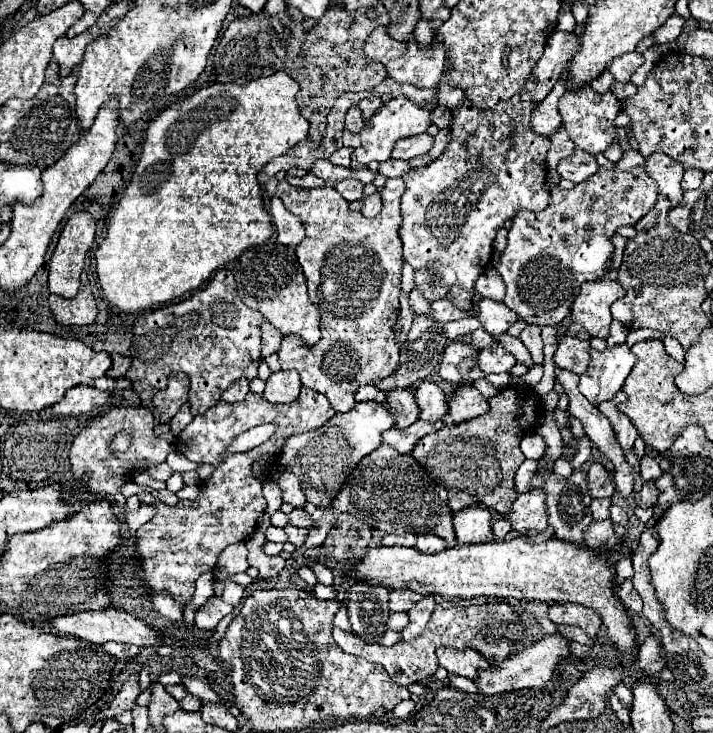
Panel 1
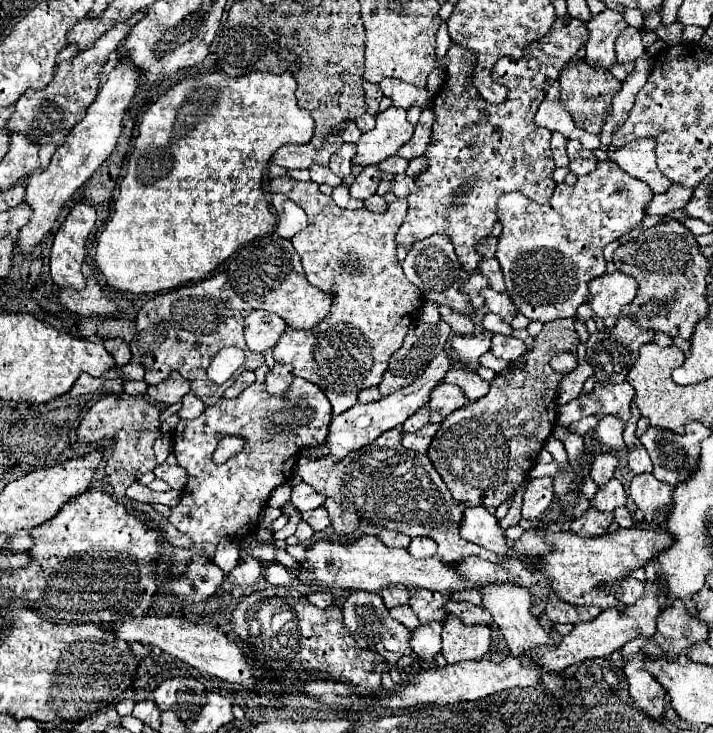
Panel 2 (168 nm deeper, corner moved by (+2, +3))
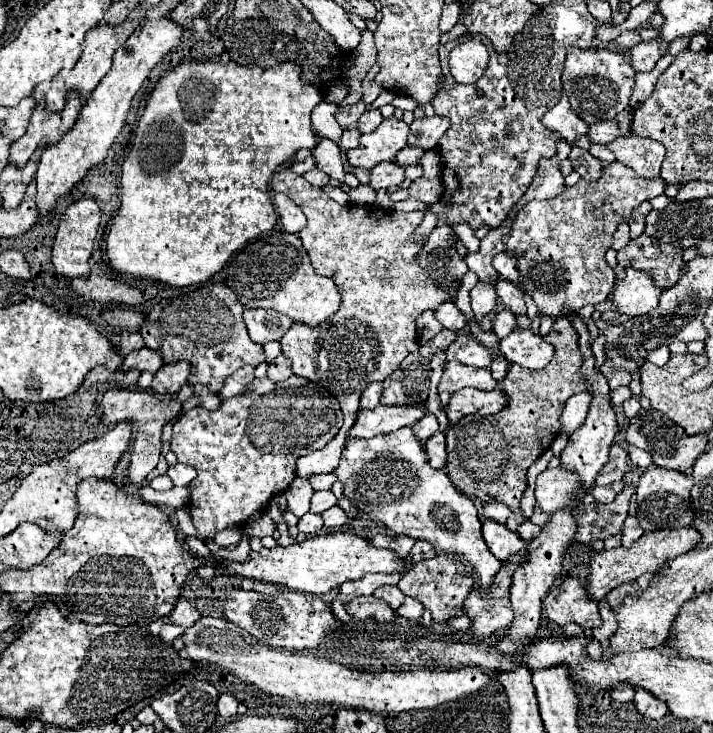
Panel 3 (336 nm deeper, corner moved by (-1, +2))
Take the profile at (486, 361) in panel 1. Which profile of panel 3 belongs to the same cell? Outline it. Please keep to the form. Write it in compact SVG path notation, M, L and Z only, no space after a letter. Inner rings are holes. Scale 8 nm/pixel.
M516 327L500 341L500 353L508 359L508 363L516 363L526 369L542 369L550 363L554 345L546 343L532 329Z

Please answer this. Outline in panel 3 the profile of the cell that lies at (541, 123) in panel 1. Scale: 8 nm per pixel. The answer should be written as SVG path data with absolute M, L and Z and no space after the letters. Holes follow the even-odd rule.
M562 95L560 101L544 115L542 123L544 123L548 129L558 131L568 143L574 143L580 135L588 133L586 121L582 121L582 119L570 109L570 103L568 103L568 97L566 97L566 95Z

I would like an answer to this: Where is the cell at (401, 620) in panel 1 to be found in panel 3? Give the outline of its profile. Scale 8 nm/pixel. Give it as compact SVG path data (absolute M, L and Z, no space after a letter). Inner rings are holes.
M406 597L404 605L398 609L398 615L406 617L406 619L418 619L418 617L422 617L422 611L424 611L424 605L418 599Z

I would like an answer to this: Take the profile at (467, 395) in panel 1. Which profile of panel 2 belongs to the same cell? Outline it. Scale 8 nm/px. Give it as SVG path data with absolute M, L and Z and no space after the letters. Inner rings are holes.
M451 368L445 376L445 382L459 386L463 390L463 394L467 396L467 400L471 400L471 402L479 400L481 396L485 396L489 392L489 384L477 372L467 372L463 368Z

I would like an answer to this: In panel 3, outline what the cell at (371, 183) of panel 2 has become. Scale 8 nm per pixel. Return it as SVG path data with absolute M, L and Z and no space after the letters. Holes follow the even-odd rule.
M390 161L390 163L378 163L372 169L370 175L370 185L378 191L378 189L388 189L392 185L400 185L404 181L404 167L400 167L398 163Z

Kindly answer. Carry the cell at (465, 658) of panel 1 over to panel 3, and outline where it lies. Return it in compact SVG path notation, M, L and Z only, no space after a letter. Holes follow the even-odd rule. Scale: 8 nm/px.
M522 549L516 555L510 555L502 569L494 575L494 585L486 593L480 591L480 587L472 589L470 595L464 601L466 615L474 619L470 633L476 639L488 637L494 631L506 629L510 621L514 619L512 603L510 603L510 585L512 585L512 575L526 561L526 549Z

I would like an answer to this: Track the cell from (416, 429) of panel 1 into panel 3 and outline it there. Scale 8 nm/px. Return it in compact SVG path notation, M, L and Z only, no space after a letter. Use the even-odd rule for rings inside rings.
M436 433L434 437L430 437L430 443L426 443L426 453L428 453L428 461L432 467L444 469L446 467L446 439L444 433Z

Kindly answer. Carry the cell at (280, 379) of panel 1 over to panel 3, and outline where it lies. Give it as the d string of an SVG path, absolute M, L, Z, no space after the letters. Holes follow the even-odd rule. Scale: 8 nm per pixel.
M280 353L280 355L268 365L268 377L270 377L272 381L284 381L284 379L288 379L288 377L292 375L292 367L290 367L290 365L292 365L290 359Z

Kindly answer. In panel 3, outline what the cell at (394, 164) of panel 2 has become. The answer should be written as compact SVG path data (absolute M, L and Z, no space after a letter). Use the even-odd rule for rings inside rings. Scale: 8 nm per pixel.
M406 145L406 147L398 153L396 161L398 161L398 165L408 167L408 165L418 163L418 161L422 159L422 155L424 155L424 149L420 149L420 147L416 147L416 145Z

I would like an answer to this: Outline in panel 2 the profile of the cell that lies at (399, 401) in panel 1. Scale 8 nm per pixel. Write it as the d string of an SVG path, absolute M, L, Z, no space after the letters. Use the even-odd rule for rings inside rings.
M423 406L403 424L403 432L417 432L427 422L429 422L429 406Z

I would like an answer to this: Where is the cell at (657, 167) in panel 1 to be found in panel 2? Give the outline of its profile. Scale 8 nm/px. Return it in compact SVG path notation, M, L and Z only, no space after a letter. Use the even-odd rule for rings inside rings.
M641 138L607 154L609 160L619 164L627 174L647 182L655 194L665 194L671 188L671 180L667 180L657 168L655 140Z

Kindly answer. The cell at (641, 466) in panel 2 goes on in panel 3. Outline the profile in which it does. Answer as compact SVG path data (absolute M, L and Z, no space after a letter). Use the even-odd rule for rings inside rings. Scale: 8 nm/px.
M628 445L628 457L630 457L630 461L632 461L636 467L642 467L642 469L646 469L646 467L652 463L650 453L644 451L644 449L638 449L638 447L634 447L634 445Z

